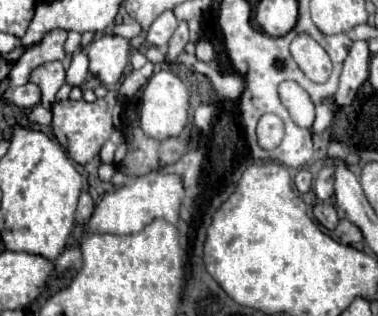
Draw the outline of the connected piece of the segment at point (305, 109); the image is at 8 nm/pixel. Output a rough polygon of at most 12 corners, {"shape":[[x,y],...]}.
{"shape":[[283,82],[279,96],[295,124],[311,128],[315,106],[297,82]]}

